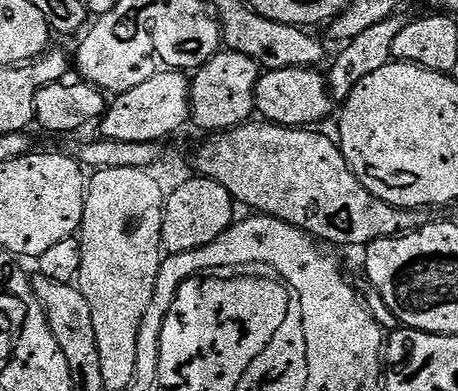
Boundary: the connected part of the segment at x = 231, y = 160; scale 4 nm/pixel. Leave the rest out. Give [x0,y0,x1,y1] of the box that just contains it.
[192,123,427,247]

